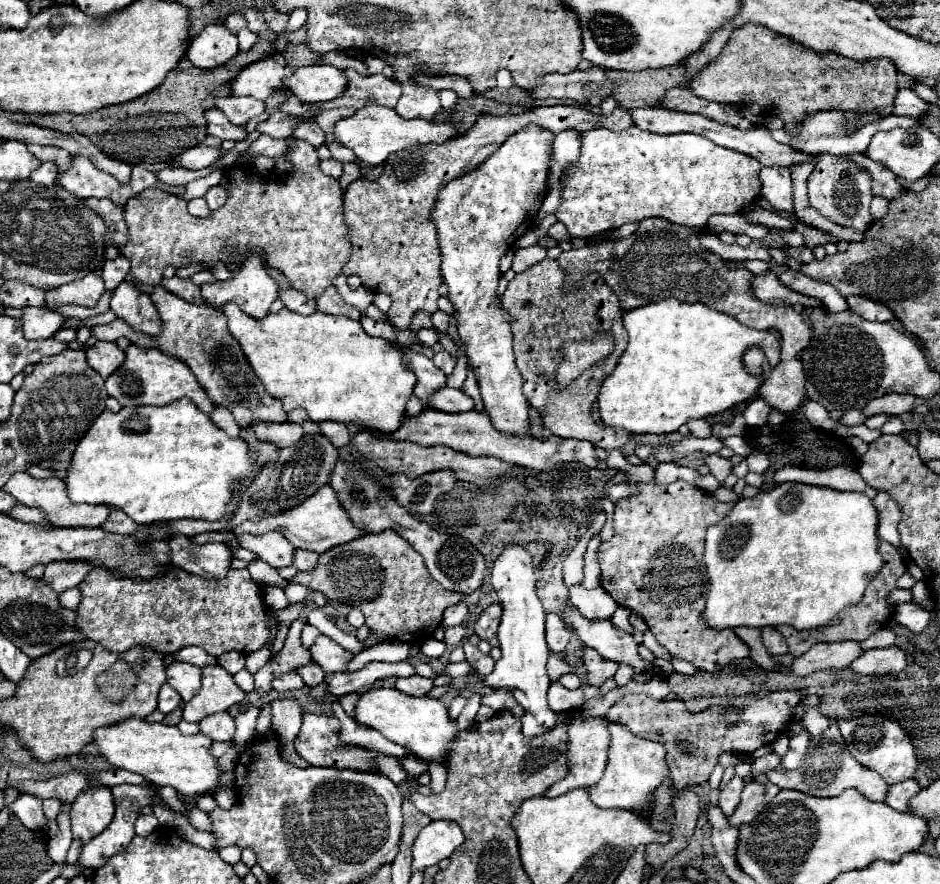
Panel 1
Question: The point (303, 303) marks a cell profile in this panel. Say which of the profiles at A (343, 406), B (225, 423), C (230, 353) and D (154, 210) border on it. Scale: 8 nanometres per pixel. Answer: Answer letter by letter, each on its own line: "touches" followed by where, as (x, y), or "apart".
A: touches (298, 312)
B: apart
C: apart
D: touches (303, 292)

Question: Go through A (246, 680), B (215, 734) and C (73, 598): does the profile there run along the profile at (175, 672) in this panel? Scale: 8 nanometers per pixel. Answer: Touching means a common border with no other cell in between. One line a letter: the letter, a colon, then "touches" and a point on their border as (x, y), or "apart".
A: apart
B: apart
C: apart

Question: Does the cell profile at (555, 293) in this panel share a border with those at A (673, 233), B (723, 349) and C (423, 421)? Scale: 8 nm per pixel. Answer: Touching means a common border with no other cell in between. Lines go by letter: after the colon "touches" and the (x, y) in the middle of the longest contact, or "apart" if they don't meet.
A: touches (588, 274)
B: touches (619, 357)
C: touches (575, 438)

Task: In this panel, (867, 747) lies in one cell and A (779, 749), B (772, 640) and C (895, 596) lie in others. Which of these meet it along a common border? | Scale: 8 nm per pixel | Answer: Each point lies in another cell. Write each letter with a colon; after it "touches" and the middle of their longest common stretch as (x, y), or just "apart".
A: apart
B: apart
C: apart

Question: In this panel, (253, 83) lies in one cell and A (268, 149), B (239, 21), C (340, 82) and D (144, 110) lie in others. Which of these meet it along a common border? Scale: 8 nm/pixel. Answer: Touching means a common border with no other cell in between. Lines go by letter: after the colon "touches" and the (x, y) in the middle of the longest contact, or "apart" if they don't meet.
A: apart
B: apart
C: touches (286, 78)
D: touches (247, 66)

